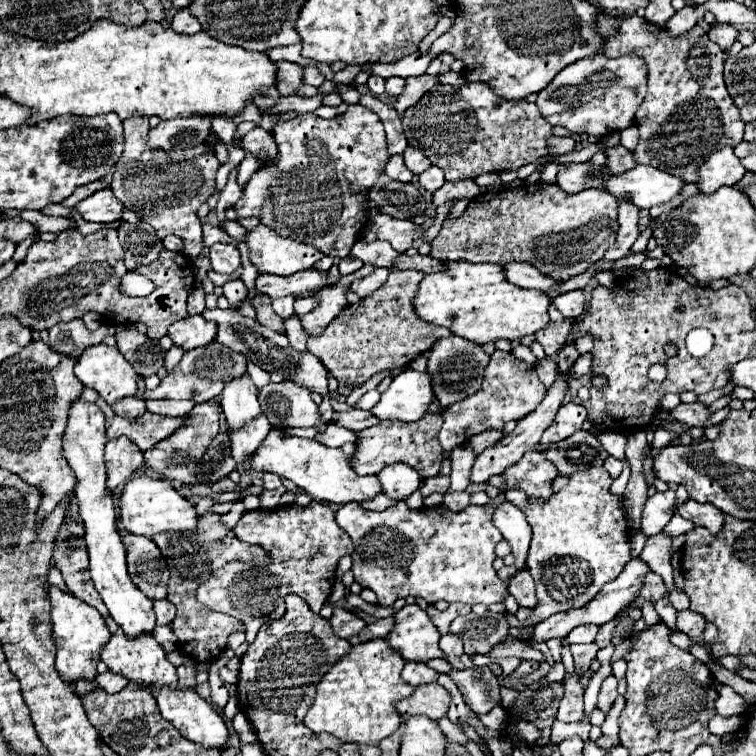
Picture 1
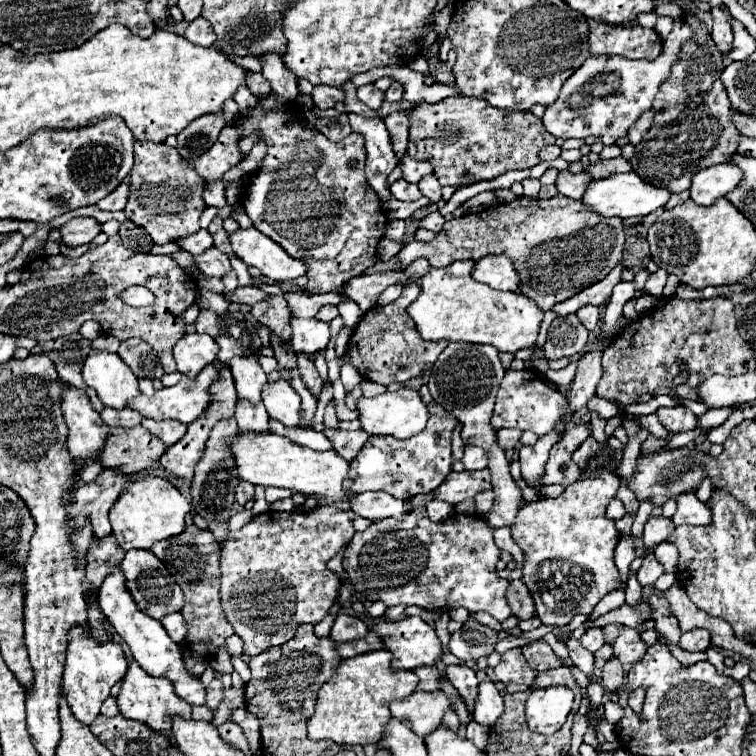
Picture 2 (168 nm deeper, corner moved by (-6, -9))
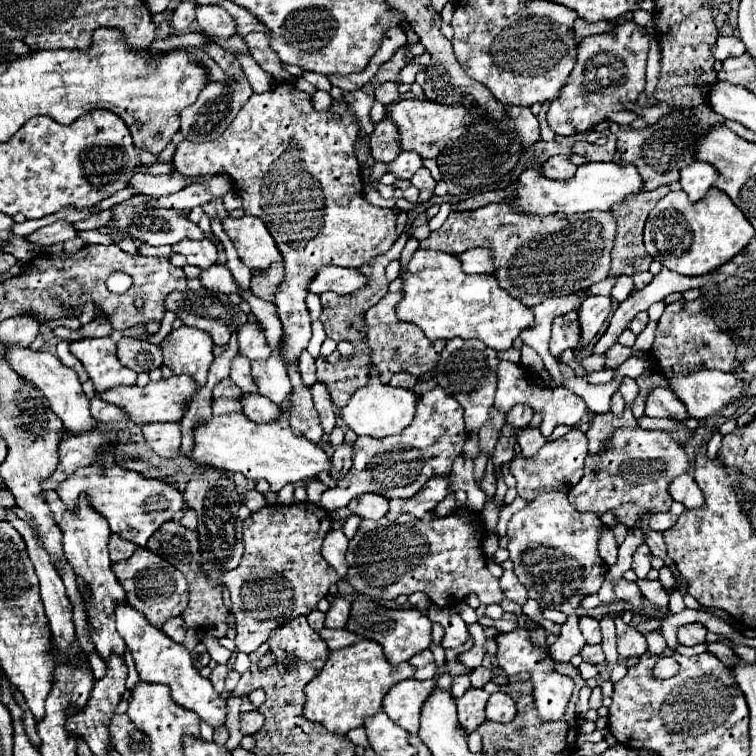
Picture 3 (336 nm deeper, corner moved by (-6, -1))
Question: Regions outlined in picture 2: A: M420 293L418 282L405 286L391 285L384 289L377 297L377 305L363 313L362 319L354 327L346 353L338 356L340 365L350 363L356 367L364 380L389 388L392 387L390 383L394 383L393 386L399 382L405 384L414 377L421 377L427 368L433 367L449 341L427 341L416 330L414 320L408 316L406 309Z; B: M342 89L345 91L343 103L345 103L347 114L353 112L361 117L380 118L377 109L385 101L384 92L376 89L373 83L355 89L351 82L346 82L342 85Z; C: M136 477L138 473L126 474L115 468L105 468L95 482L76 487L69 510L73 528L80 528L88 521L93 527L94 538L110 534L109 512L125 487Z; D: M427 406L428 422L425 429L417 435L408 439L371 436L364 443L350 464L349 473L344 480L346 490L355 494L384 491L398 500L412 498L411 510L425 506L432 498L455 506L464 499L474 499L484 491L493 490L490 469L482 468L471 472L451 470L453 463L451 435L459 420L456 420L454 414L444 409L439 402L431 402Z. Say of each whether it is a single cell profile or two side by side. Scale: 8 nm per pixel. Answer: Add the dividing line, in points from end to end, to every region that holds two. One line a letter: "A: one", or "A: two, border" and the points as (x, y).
A: two, border (403, 286), (401, 292), (393, 300), (377, 305)
B: two, border (355, 89), (356, 95), (366, 105), (376, 110)
C: one
D: two, border (451, 470), (432, 491), (418, 493), (413, 498)

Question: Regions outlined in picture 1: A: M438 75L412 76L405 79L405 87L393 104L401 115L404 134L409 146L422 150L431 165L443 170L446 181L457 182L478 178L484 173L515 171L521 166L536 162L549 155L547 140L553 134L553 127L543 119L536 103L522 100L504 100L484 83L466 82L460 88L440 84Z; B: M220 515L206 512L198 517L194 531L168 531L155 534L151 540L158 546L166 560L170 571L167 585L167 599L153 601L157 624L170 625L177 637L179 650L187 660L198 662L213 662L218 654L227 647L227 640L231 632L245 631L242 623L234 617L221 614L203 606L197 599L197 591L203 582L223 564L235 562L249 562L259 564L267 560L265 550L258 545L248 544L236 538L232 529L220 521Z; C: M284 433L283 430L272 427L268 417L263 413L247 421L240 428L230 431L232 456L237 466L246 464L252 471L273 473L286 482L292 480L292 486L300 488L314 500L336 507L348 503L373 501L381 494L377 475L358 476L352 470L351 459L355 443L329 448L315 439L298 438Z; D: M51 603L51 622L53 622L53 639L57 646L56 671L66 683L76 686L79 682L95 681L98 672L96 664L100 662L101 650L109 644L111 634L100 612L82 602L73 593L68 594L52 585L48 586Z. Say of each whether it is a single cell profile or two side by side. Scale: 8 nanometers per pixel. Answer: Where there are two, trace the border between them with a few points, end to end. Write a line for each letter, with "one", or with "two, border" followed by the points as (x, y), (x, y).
A: two, border (439, 83), (431, 87), (412, 106), (400, 114)
B: two, border (167, 598), (176, 610), (173, 619), (168, 624)
C: two, border (273, 427), (249, 455), (249, 464)
D: one

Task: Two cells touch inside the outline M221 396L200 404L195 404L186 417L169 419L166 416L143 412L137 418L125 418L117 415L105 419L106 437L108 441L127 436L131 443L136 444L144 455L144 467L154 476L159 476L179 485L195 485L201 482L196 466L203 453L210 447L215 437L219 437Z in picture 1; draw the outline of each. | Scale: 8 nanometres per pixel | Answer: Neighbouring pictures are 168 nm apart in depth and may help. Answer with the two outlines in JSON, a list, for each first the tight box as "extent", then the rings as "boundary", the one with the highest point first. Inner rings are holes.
[{"extent":[143,396,223,486],"boundary":[[[221,396],[195,404],[185,417],[185,423],[177,428],[177,431],[143,452],[146,470],[150,471],[149,468],[152,468],[154,476],[175,481],[179,485],[191,486],[200,483],[201,478],[197,475],[196,466],[215,437],[219,437],[220,412],[223,412]]]},{"extent":[105,412,185,452],"boundary":[[[143,412],[137,418],[125,418],[117,415],[105,419],[108,441],[127,436],[141,452],[145,452],[163,438],[177,431],[185,423],[185,417],[169,419],[166,416]]]}]

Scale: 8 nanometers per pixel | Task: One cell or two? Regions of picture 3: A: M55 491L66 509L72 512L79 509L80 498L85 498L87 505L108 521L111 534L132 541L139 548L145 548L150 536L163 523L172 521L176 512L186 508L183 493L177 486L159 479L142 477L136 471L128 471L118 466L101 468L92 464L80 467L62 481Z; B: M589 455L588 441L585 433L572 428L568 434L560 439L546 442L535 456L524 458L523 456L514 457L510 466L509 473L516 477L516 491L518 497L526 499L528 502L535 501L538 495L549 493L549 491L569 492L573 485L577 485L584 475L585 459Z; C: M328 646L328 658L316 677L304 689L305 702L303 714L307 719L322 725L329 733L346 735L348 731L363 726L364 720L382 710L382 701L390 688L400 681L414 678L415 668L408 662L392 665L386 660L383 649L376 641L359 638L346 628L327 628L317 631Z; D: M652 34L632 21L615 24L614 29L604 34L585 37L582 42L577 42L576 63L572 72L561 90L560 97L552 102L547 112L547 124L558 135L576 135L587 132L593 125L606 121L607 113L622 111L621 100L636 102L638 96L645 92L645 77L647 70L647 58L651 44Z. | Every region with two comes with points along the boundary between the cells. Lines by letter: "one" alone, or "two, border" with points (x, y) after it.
A: one
B: one
C: two, border (359, 639), (356, 639), (348, 646), (329, 650)
D: one

